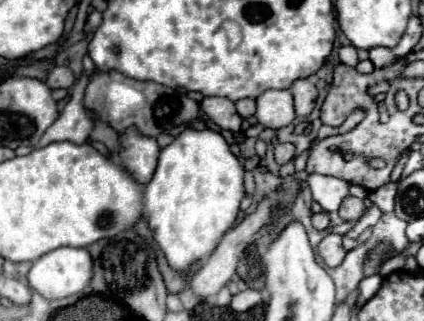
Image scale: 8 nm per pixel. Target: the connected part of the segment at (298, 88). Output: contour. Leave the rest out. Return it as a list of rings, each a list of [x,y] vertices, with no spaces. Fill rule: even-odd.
[[[298,79],[292,87],[290,87],[292,95],[294,95],[294,105],[296,105],[296,115],[298,117],[306,117],[312,113],[318,91],[314,87],[314,83],[310,79]]]

